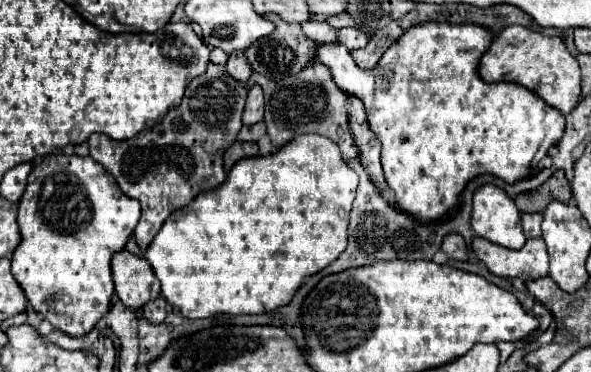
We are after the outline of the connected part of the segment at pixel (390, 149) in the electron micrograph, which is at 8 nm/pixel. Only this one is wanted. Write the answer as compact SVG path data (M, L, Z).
M424 23L424 25L418 25L418 27L410 27L396 43L392 43L390 49L386 49L386 53L382 55L382 59L378 61L378 67L370 69L370 71L364 71L360 69L350 51L340 45L340 43L332 43L332 45L320 45L318 47L318 61L324 63L332 75L334 75L334 81L340 89L344 89L346 93L358 97L364 107L366 107L366 115L368 115L368 123L370 123L370 129L374 131L376 139L380 139L380 147L382 147L382 167L384 167L384 177L388 181L388 187L394 191L396 195L396 205L402 209L402 213L410 215L412 219L418 219L418 223L432 223L436 219L440 219L442 215L446 215L456 203L458 203L458 197L460 193L464 191L464 187L468 185L468 181L472 181L474 177L478 175L494 175L494 177L500 177L502 181L506 183L514 183L514 181L520 181L520 179L526 179L526 177L532 177L536 173L536 165L538 161L548 153L548 149L560 141L562 133L564 133L564 115L550 107L548 103L544 103L536 93L532 93L530 89L522 87L522 85L516 85L516 83L484 83L478 75L478 63L480 63L480 55L486 51L486 47L490 47L490 41L492 35L486 27L480 27L480 25L450 25L450 23Z

